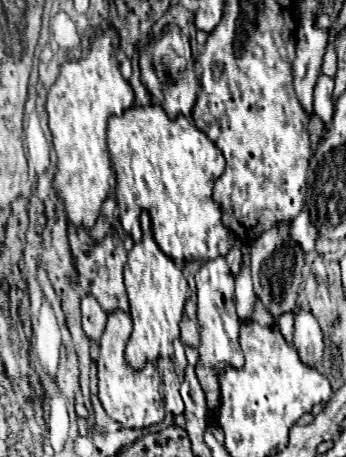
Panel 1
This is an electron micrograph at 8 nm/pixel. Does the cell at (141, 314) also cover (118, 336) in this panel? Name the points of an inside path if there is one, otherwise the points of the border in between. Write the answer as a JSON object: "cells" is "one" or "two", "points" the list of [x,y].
{"cells":"two","points":[[129,313],[133,321],[133,331],[126,345],[125,358],[137,370],[143,369],[146,363],[149,362],[156,365]]}

